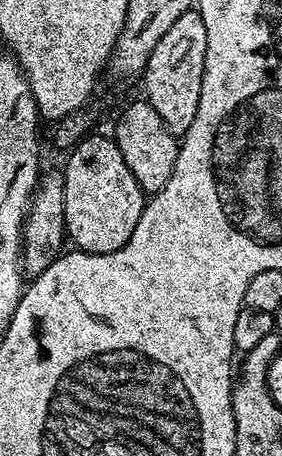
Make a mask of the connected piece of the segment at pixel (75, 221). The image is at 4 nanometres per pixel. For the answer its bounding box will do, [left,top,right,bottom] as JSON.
[62,136,146,253]

